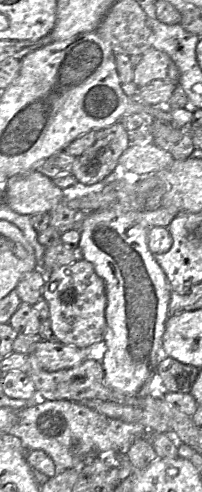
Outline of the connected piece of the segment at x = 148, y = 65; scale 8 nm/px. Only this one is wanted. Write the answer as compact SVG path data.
M150 47L142 54L141 62L134 67L132 81L141 88L153 80L167 80L178 85L178 79L178 68L169 55Z

